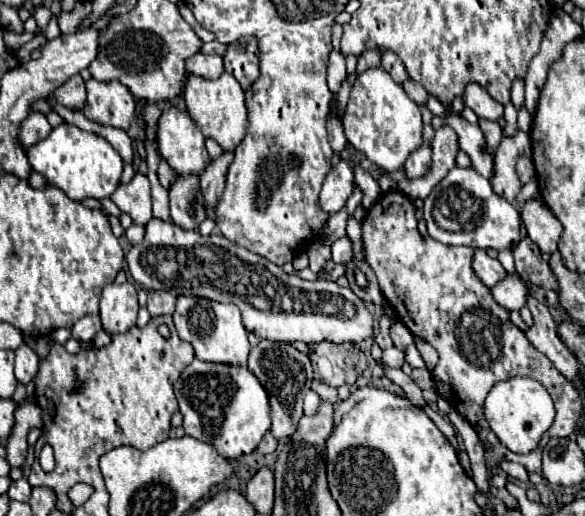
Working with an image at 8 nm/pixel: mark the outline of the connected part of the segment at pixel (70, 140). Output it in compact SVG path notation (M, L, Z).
M68 122L52 128L52 132L44 140L34 144L26 156L30 166L46 176L48 184L58 186L76 202L80 202L82 198L110 198L122 178L124 162L114 146L102 136L80 130L78 126Z

